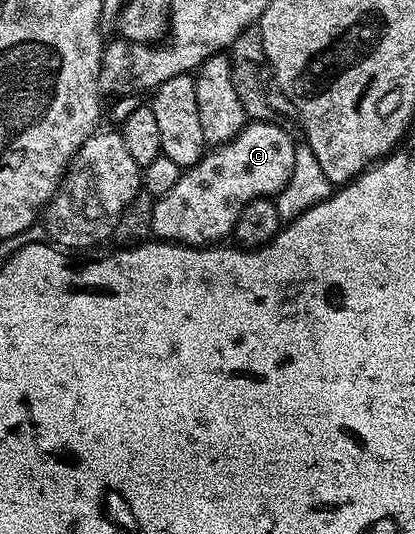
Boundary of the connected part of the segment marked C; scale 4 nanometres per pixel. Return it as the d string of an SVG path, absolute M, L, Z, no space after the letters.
M254 120L248 121L247 125L243 127L243 131L235 138L230 138L228 142L224 142L221 146L208 149L204 153L203 159L197 164L186 167L180 173L177 184L173 184L173 188L169 188L169 192L165 192L165 196L154 199L151 207L151 232L156 239L165 242L178 242L180 246L209 246L212 244L222 243L224 240L230 239L235 232L235 225L241 216L241 208L245 208L245 204L249 204L249 200L254 198L271 198L281 193L287 184L289 178L293 173L295 147L297 145L296 139L291 139L290 129L278 126L275 122L257 122Z

